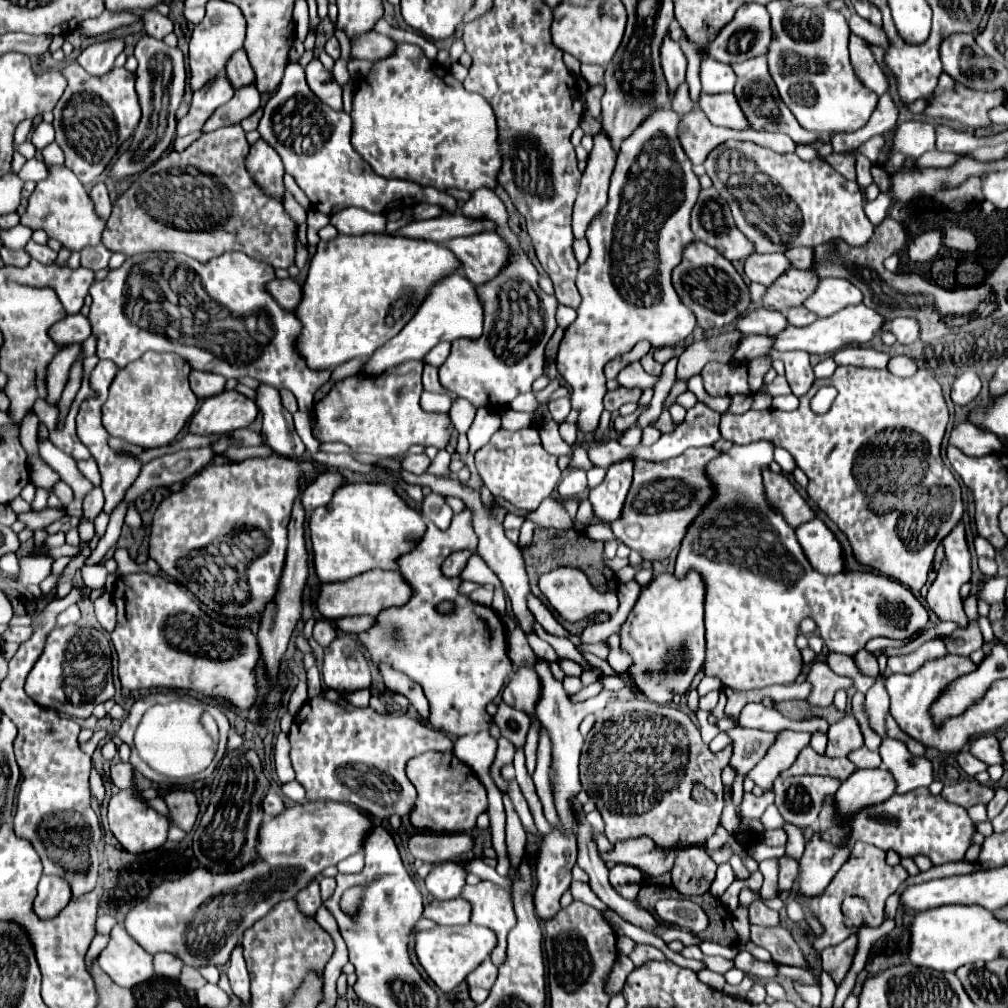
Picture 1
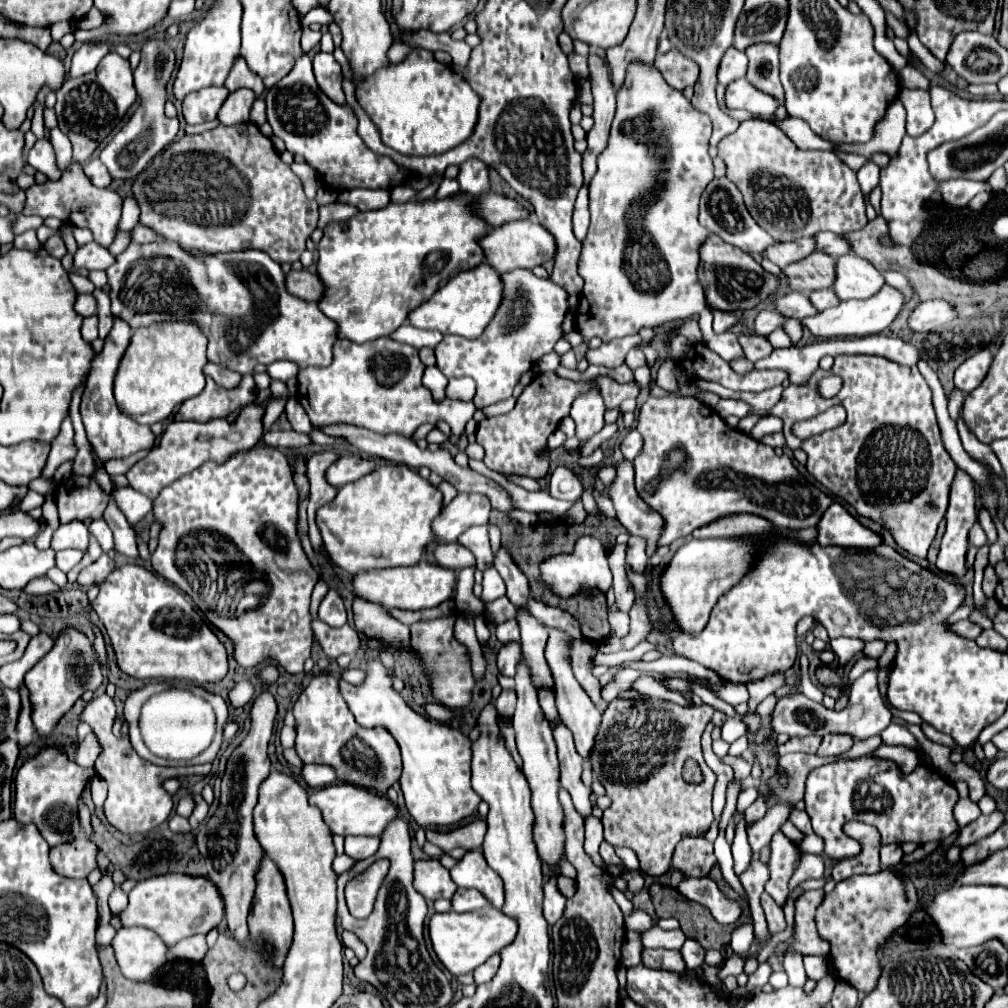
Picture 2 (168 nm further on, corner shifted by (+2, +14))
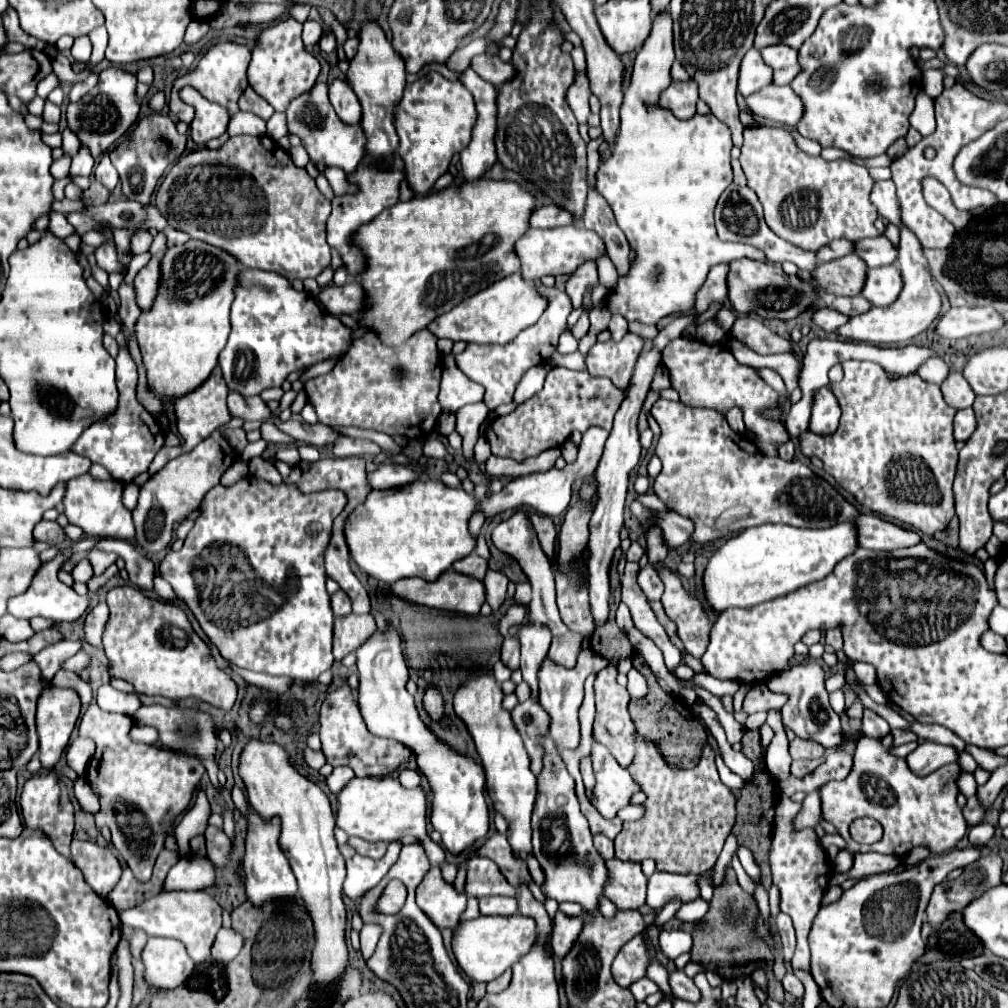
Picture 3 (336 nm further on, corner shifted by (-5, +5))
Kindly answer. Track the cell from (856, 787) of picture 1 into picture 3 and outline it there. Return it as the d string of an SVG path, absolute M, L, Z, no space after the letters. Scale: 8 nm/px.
M925 741L907 757L907 763L917 775L925 775L925 773L933 773L935 769L947 763L955 763L957 759L959 759L959 751L955 747Z

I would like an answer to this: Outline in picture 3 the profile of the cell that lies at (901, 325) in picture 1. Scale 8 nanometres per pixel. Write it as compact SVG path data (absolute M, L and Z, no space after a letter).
M951 307L937 323L937 333L945 339L997 331L1007 321L993 307Z

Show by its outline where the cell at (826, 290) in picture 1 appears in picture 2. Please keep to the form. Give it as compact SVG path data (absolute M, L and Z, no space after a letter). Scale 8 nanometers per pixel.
M844 254L836 258L836 278L832 290L840 300L870 298L884 286L884 276L870 262Z

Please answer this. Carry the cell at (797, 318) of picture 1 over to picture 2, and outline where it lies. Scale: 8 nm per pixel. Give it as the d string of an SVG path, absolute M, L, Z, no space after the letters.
M818 290L818 292L812 292L812 294L808 294L808 298L812 300L812 306L820 312L820 310L826 310L826 308L830 308L830 306L836 306L840 300L836 298L836 294L834 292L830 292L830 290Z

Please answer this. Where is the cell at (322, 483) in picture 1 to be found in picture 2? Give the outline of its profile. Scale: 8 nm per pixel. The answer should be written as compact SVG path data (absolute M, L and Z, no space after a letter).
M346 454L346 456L340 456L326 472L326 480L328 484L336 484L336 488L348 484L348 482L354 482L358 480L360 476L368 474L374 470L374 462L368 460L368 458L362 458L358 454Z

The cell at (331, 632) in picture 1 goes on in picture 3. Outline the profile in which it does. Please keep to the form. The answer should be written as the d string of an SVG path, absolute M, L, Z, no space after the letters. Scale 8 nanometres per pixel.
M339 589L337 593L331 595L331 607L333 607L335 617L343 617L343 615L351 613L351 599L347 597L347 593L343 589Z

